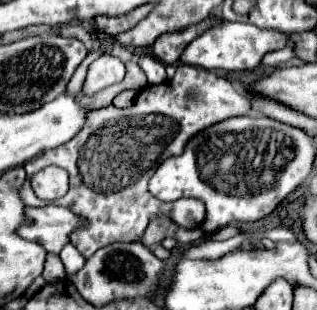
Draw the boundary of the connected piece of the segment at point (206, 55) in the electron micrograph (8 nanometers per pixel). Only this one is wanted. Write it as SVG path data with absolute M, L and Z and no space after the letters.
M223 20L221 26L211 28L209 32L195 38L181 54L181 62L189 66L199 66L205 70L253 70L261 64L261 58L265 50L279 50L285 46L285 34L275 30L261 30L253 24L241 24L241 22L227 22Z

